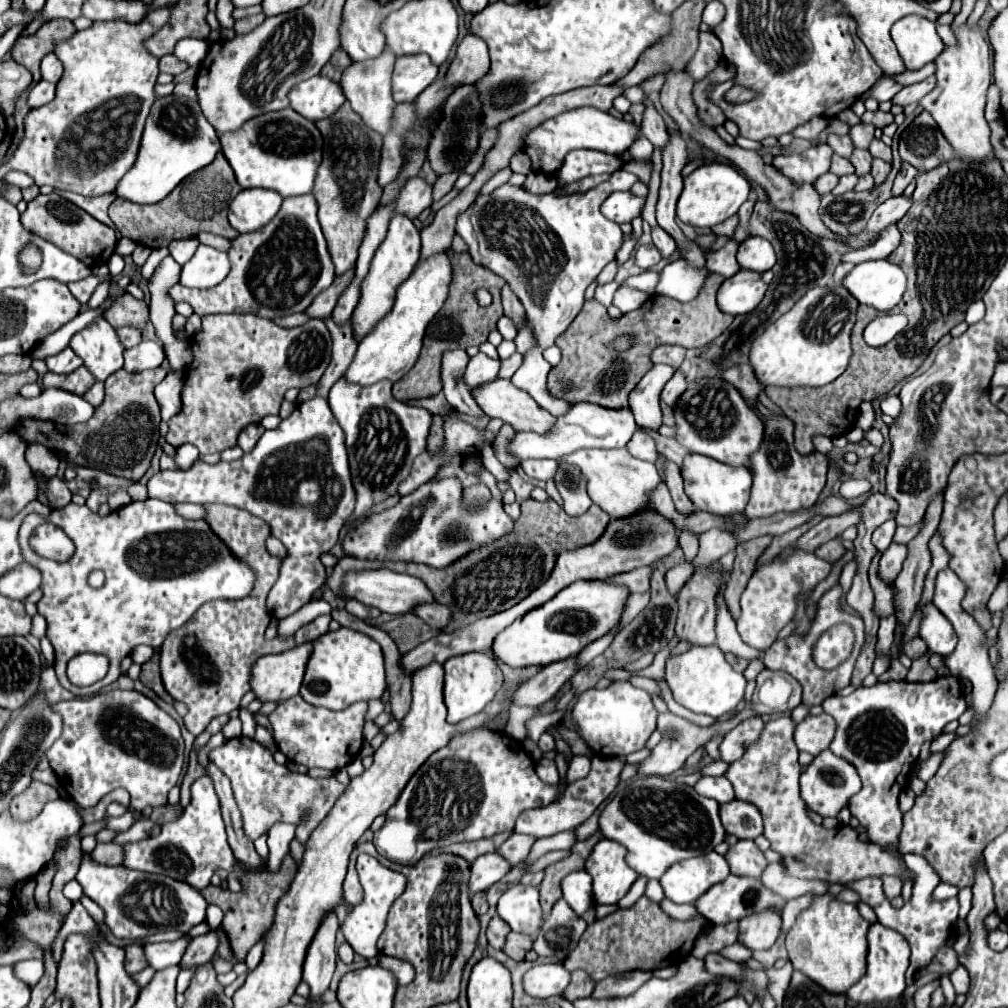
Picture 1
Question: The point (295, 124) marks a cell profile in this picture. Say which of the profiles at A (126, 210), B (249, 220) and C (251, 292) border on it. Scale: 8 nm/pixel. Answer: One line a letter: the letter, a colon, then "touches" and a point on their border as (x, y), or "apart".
A: touches (232, 169)
B: touches (265, 188)
C: touches (297, 195)

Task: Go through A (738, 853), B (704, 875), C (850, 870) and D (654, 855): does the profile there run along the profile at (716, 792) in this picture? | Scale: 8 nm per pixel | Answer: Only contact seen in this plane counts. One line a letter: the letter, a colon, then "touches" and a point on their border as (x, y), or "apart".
A: apart
B: apart
C: touches (731, 785)
D: touches (705, 796)

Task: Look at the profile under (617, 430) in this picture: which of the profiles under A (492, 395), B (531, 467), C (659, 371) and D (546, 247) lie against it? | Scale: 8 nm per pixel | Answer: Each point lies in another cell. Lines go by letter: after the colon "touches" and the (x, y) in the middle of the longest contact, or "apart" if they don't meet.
A: touches (540, 434)
B: touches (541, 458)
C: touches (633, 414)
D: touches (566, 412)

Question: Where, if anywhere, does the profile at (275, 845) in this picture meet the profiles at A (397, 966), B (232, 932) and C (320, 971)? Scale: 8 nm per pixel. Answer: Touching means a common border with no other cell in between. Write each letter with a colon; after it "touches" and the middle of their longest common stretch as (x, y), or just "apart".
A: apart
B: touches (279, 865)
C: apart

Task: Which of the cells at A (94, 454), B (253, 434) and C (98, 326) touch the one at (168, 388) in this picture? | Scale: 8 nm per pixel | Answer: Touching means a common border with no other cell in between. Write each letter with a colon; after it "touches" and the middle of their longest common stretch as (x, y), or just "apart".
A: touches (155, 397)
B: apart
C: apart

